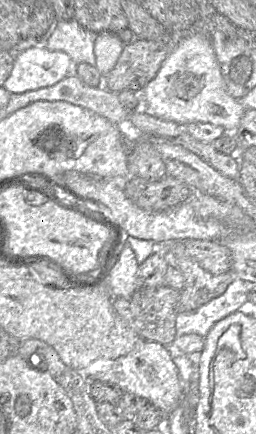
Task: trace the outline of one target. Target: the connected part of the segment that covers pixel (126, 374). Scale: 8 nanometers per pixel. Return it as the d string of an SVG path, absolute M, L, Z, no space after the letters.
M141 338L128 354L114 360L111 367L88 380L99 380L118 386L123 393L134 394L156 406L163 415L173 412L183 398L183 381L173 362L170 348Z

